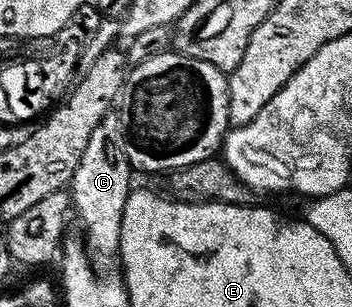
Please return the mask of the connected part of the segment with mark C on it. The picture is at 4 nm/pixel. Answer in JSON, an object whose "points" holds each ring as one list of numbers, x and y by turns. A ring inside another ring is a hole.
{"points":[[111,110,103,117,103,121,99,121,99,125,95,125,87,140,87,149,83,149,79,165,75,165,71,180,71,207,75,215,81,218,81,227,85,230,83,239,90,252,98,251,101,255,113,256,118,254,123,209,131,190,129,178,132,175,135,175,135,171,127,157,127,137,123,121,116,110]]}

